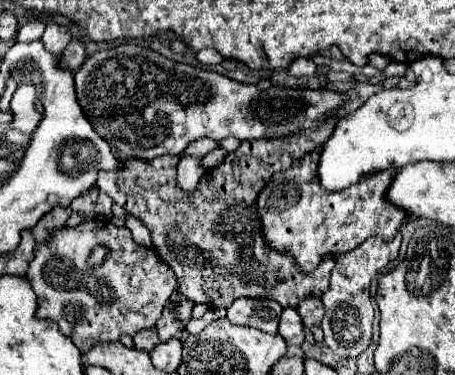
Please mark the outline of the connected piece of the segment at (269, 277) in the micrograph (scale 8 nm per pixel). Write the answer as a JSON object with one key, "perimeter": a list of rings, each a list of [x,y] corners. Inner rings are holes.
{"perimeter":[[[332,114],[326,124],[294,136],[246,140],[220,166],[208,170],[192,194],[184,194],[178,188],[176,166],[180,156],[172,154],[154,158],[152,162],[122,160],[122,170],[100,170],[96,184],[128,214],[144,222],[150,230],[154,250],[178,278],[178,292],[194,304],[228,308],[238,296],[250,296],[276,300],[282,308],[296,308],[300,300],[312,294],[322,296],[328,290],[334,258],[324,258],[310,274],[298,270],[292,254],[272,250],[266,244],[256,198],[276,170],[290,168],[294,160],[322,146],[336,122],[338,116]]]}

